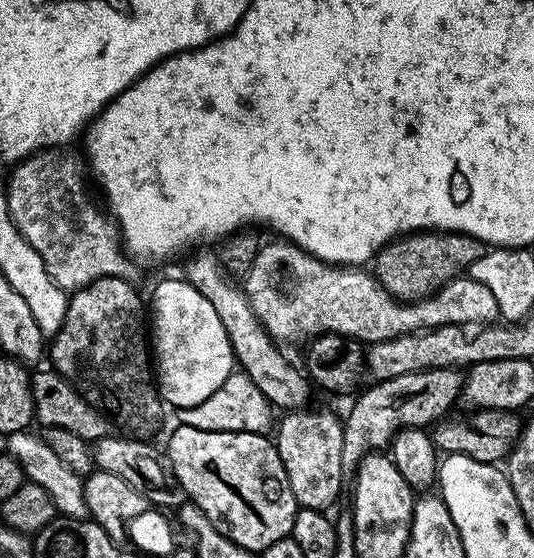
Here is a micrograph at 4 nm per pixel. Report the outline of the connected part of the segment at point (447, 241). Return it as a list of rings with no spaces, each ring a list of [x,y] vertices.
[[[417,231],[385,245],[374,260],[374,274],[395,299],[415,301],[439,291],[448,280],[463,276],[485,250],[485,243],[457,231]]]

